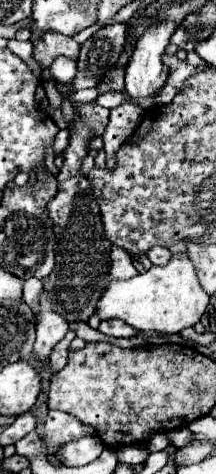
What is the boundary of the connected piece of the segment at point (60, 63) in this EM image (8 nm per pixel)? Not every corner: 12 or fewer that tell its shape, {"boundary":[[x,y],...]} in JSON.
{"boundary":[[58,57],[50,71],[56,81],[70,83],[76,77],[76,63]]}

